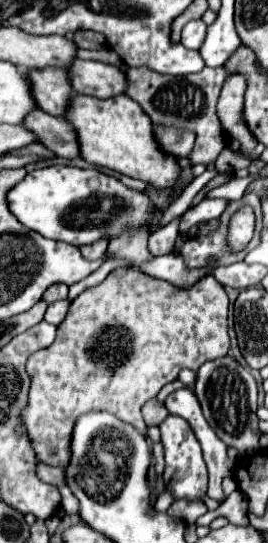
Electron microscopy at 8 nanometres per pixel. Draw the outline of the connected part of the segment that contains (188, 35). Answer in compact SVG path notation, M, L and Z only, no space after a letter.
M201 19L189 21L181 31L181 43L187 49L199 49L203 39L205 39L205 29L207 29L207 25Z

